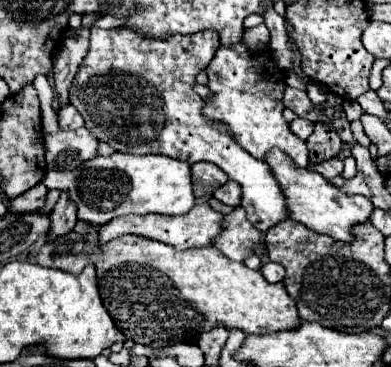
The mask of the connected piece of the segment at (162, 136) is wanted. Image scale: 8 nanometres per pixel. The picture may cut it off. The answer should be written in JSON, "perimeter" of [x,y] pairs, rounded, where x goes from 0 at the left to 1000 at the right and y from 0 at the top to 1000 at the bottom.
{"perimeter":[[[233,76],[228,104],[228,142],[202,174],[202,191],[192,202],[192,218],[176,245],[176,278],[202,300],[202,311],[217,327],[217,349],[258,387],[274,387],[299,414],[325,420],[422,420],[448,436],[468,436],[483,447],[499,441],[545,441],[570,469],[581,469],[586,490],[601,490],[616,501],[616,561],[632,578],[632,594],[647,605],[647,616],[668,632],[683,632],[719,599],[739,594],[734,572],[734,540],[724,540],[724,518],[703,480],[693,474],[683,441],[647,431],[601,387],[591,360],[570,332],[535,327],[519,316],[524,272],[494,245],[499,213],[524,180],[545,163],[550,142],[560,136],[560,98],[550,82],[524,82],[509,93],[494,93],[483,104],[473,98],[437,98],[427,109],[391,109],[371,104],[340,82],[325,76],[294,76],[294,82],[258,82]]]}

